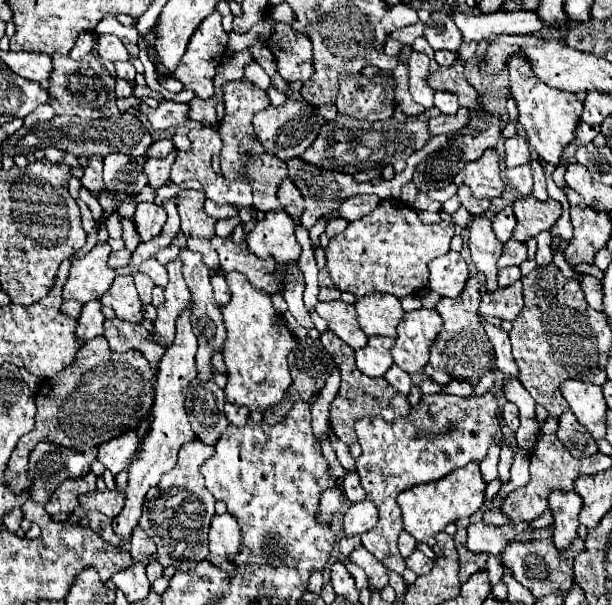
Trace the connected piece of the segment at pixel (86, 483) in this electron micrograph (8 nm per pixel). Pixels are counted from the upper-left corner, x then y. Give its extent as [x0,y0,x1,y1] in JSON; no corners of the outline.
[45,473,95,515]

